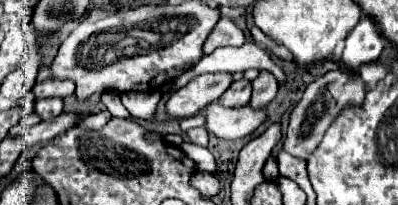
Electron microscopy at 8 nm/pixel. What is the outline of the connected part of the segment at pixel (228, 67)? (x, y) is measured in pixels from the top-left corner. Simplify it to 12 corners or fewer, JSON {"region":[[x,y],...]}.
{"region":[[253,41],[219,47],[189,73],[180,89],[203,73],[237,73],[251,67],[273,73],[285,85],[285,73]]}

